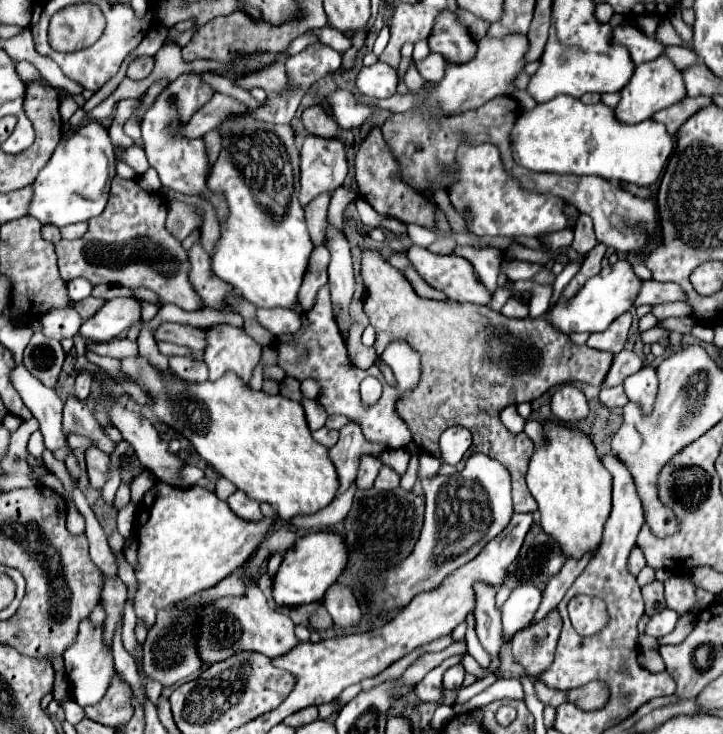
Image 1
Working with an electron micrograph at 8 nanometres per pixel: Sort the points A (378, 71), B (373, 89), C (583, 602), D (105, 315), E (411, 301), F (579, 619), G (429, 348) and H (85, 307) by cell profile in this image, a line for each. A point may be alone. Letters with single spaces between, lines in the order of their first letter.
A B
C F
D
E G
H

